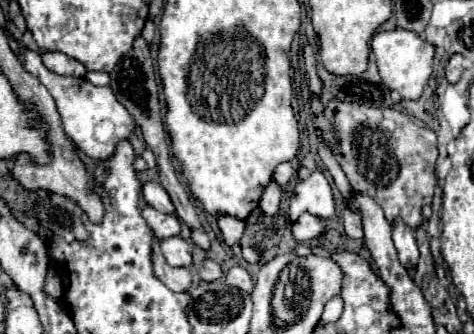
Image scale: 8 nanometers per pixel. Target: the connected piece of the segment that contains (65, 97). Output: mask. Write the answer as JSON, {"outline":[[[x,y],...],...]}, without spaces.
{"outline":[[[26,51],[24,67],[32,75],[36,75],[42,81],[42,85],[46,85],[50,95],[54,97],[66,135],[76,143],[76,147],[80,151],[84,151],[94,161],[98,161],[98,163],[108,161],[116,153],[116,145],[120,141],[126,141],[132,135],[134,121],[132,121],[130,113],[126,111],[126,107],[114,97],[110,87],[96,87],[84,77],[56,75],[42,65],[42,59],[36,51]]]}

